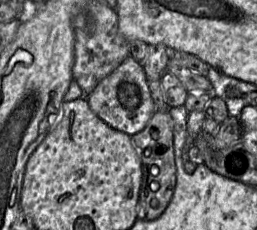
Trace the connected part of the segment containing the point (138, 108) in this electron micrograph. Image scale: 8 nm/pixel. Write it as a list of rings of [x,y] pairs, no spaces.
[[[132,57],[126,58],[95,89],[85,96],[91,110],[110,127],[133,136],[142,131],[157,112],[143,64]]]

